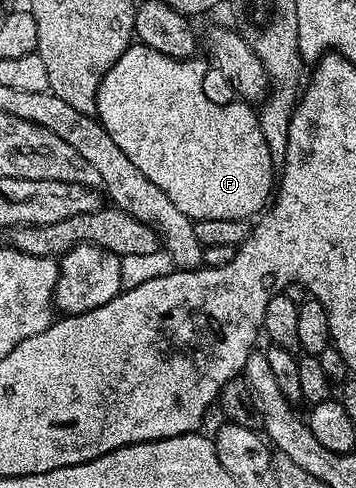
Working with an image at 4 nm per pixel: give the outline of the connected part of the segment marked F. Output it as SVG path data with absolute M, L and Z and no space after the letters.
M132 43L123 52L121 59L117 59L117 63L113 63L113 67L101 83L99 94L95 100L97 120L103 124L105 131L109 131L109 135L113 135L113 143L117 143L117 147L121 147L121 151L125 151L125 155L129 159L133 159L133 167L137 167L137 171L141 171L141 175L145 175L145 179L149 179L149 183L157 183L157 187L161 187L161 191L165 191L165 195L169 195L173 207L177 207L192 221L254 218L264 212L265 206L272 200L273 190L277 185L277 166L271 158L269 143L265 143L265 135L261 135L258 112L248 102L242 99L234 99L235 101L229 102L228 105L218 105L217 102L210 101L207 98L207 93L203 90L202 69L203 65L199 62L199 59L178 61L169 55L161 55L161 51L153 51L144 45Z

